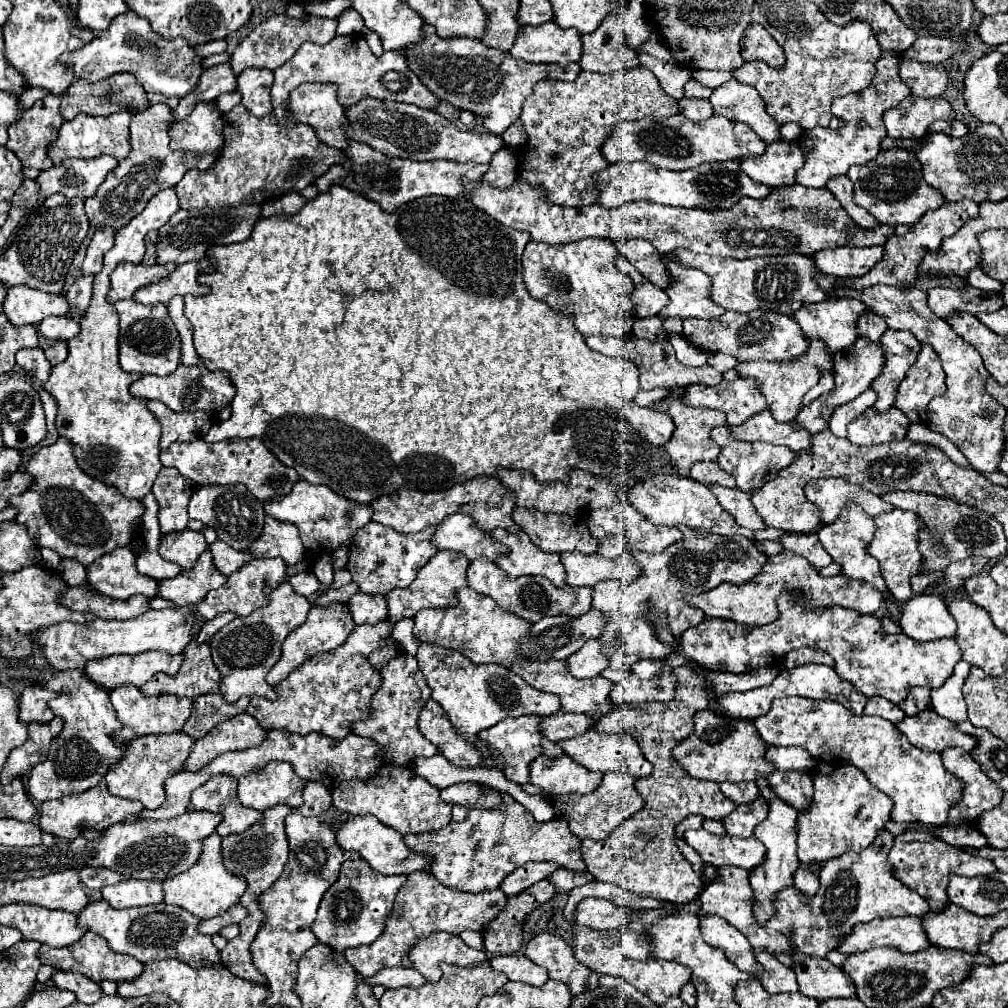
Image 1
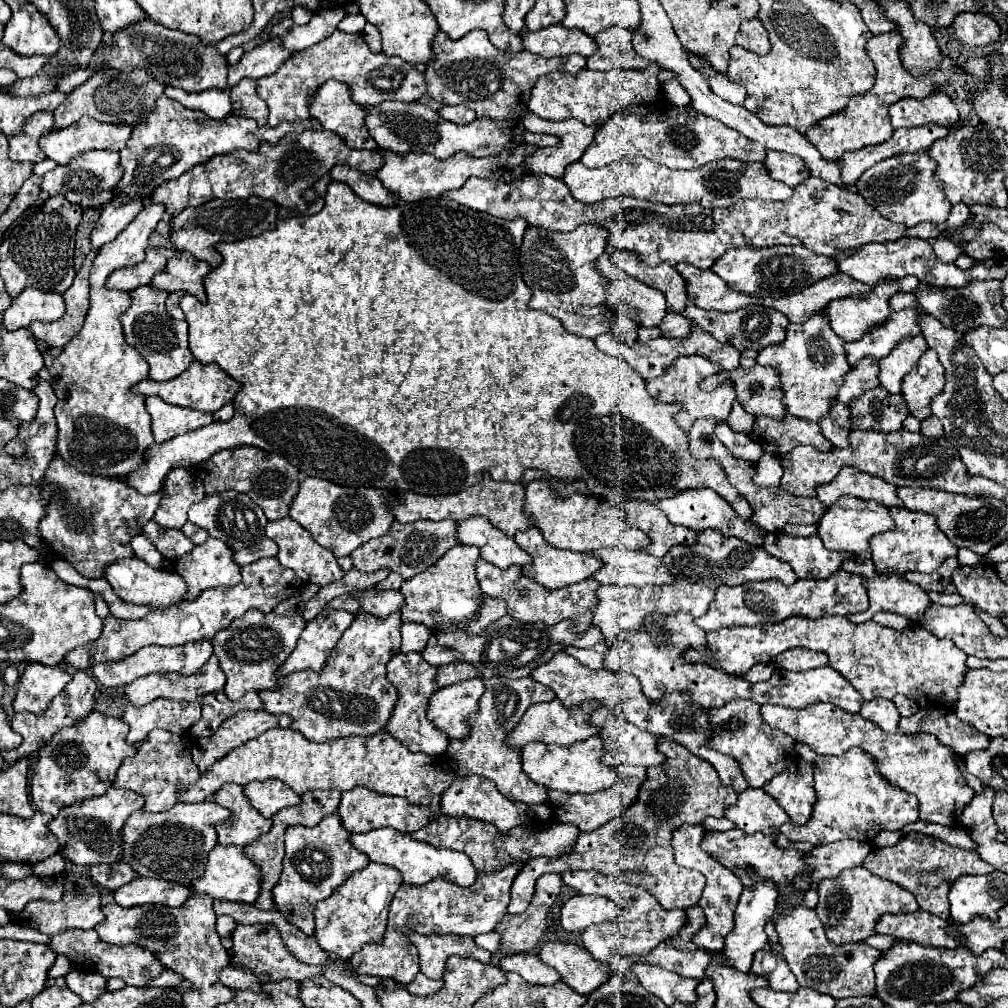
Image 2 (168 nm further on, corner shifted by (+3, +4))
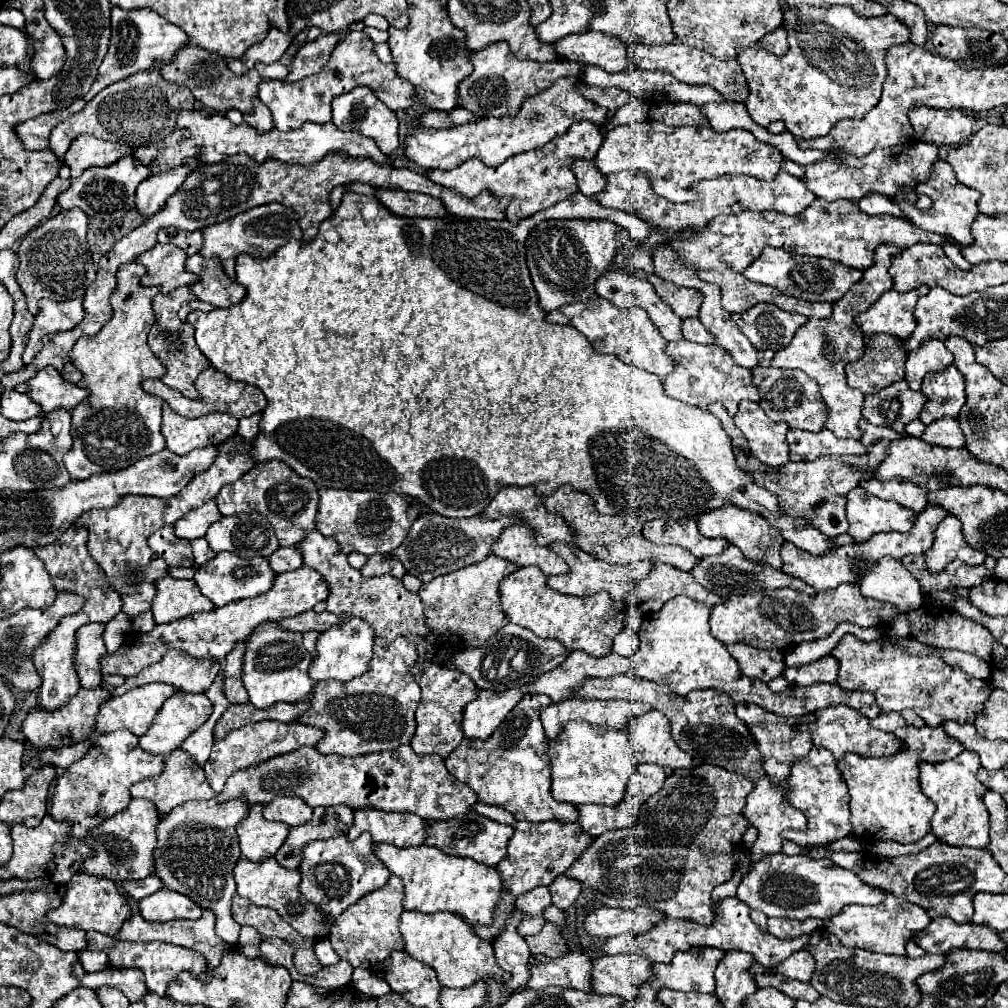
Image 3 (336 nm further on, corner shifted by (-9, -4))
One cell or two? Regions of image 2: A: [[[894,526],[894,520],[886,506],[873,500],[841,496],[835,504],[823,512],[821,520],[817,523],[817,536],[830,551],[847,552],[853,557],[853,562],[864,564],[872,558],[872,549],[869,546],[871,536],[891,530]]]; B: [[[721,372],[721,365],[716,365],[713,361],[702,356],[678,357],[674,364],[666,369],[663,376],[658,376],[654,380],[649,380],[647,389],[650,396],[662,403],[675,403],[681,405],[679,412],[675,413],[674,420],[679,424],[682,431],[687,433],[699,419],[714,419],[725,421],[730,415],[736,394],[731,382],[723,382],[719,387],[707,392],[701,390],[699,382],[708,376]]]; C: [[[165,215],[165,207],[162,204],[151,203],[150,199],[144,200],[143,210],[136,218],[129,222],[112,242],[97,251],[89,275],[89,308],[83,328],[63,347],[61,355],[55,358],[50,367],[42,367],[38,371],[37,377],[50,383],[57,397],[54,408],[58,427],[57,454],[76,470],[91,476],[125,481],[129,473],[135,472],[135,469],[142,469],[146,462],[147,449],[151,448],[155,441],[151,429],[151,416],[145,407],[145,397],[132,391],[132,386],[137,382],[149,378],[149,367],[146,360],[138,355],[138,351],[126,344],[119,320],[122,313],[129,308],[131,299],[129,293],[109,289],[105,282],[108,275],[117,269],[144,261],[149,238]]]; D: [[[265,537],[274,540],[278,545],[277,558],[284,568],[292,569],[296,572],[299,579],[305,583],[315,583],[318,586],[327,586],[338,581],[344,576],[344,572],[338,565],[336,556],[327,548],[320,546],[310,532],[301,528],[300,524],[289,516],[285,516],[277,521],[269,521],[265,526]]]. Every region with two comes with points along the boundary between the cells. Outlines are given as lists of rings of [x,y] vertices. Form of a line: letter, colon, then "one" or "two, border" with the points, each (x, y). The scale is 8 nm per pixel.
A: one
B: one
C: one
D: one

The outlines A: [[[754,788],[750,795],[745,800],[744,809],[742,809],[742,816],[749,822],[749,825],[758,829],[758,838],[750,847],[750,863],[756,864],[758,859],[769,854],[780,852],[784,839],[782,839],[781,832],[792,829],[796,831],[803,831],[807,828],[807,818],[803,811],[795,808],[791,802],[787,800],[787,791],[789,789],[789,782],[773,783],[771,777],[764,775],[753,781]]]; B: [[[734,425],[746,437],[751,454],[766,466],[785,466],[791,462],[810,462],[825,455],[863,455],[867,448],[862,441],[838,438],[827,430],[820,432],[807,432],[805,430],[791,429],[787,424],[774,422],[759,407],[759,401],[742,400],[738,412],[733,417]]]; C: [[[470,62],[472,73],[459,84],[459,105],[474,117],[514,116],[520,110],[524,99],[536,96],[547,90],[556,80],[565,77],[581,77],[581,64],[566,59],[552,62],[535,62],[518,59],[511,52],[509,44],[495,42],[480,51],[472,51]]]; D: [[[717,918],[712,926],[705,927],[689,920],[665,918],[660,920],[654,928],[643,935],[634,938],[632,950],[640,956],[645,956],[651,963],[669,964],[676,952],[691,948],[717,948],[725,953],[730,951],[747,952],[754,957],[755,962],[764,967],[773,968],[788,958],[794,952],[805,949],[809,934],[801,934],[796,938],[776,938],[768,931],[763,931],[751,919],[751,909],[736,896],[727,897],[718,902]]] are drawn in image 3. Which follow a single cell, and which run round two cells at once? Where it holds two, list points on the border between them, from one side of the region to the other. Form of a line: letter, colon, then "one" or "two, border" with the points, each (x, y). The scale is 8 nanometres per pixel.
A: one
B: two, border (791, 429), (786, 433), (786, 443), (789, 447), (791, 460)
C: one
D: one

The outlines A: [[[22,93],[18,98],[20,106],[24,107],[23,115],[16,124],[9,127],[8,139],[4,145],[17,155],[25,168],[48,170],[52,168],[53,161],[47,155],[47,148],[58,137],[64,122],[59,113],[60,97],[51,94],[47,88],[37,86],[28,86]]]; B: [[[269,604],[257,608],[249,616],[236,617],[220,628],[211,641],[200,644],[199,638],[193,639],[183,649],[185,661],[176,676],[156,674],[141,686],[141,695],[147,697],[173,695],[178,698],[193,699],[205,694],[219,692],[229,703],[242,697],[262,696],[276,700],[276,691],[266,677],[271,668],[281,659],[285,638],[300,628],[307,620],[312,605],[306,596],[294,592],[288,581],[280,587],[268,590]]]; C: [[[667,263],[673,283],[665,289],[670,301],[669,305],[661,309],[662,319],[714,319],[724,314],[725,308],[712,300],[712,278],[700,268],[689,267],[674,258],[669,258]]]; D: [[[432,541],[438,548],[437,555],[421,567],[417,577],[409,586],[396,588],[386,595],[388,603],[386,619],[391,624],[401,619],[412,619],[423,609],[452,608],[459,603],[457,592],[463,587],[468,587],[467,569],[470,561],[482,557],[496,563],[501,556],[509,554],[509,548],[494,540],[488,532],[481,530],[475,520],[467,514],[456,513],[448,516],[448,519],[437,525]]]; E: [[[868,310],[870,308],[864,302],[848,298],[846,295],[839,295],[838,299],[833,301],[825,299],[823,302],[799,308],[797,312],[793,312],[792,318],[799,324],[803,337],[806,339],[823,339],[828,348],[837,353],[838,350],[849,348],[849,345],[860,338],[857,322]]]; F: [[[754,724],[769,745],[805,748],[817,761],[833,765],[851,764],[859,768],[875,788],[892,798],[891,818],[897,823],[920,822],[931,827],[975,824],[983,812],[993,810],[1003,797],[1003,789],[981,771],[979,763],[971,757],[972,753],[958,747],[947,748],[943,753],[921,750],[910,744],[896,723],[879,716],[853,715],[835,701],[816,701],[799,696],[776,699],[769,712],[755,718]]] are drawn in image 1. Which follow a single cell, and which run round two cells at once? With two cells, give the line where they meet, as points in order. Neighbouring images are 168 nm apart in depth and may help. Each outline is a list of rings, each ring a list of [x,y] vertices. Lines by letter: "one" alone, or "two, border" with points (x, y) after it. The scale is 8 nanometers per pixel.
A: two, border (51, 94), (39, 99), (31, 107), (24, 109)
B: two, border (208, 643), (212, 662), (221, 676), (219, 691)
C: one
D: two, border (438, 550), (459, 551), (469, 561)
E: one
F: two, border (941, 753), (942, 765), (963, 783), (961, 797), (949, 811), (946, 824)

